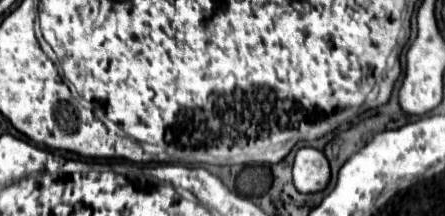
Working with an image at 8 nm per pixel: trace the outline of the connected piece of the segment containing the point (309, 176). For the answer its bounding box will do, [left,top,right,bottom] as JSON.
[293,148,329,192]

